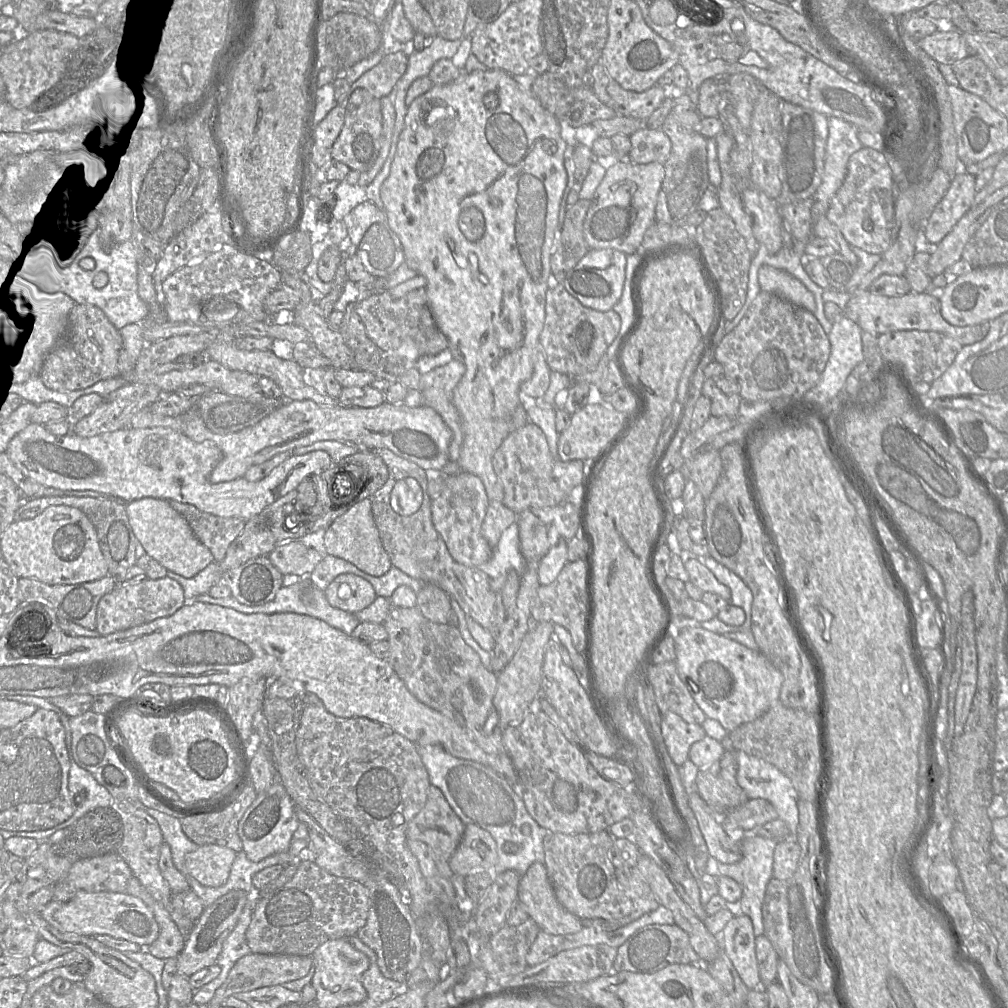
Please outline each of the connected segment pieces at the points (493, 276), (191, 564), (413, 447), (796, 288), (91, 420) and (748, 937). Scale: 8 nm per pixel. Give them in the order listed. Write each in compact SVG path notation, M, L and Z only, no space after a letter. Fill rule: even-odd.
M499 69L463 72L454 82L434 85L408 106L389 176L380 187L388 225L399 238L407 266L426 278L429 308L439 330L447 337L453 359L462 362L466 371L453 390L453 404L460 418L463 443L457 463L463 472L477 476L483 483L489 502L502 502L503 486L494 472L492 458L505 438L513 431L512 416L521 403L520 386L533 373L533 353L541 348L539 336L545 319L545 296L551 275L550 258L556 246L560 202L567 184L564 160L570 148L563 140L562 126L545 110L531 92L522 89L508 73Z
M151 497L133 500L125 503L125 511L133 534L146 554L167 571L192 578L214 561L210 550L197 539L186 519L170 506L168 500Z
M410 397L408 401L401 403L384 401L382 404L370 408L345 407L340 404L321 406L312 400L289 400L283 402L256 424L227 435L219 435L208 429L195 406L181 414L181 418L183 434L198 443L206 440L212 441L222 451L221 461L209 475L209 481L214 484L243 477L250 466L261 464L278 453L290 452L295 448L323 440L346 442L346 444L352 444L358 449L386 448L394 454L415 463L430 474L437 473L449 461L449 445L452 439L452 432L442 417L433 408L421 404L420 397Z
M762 265L758 270L761 291L774 294L811 313L815 312L814 295L793 275L770 265Z
M126 383L108 396L88 415L71 424L71 433L89 438L128 426L131 417L157 400L160 391L147 384Z
M739 912L726 924L720 935L724 952L749 990L761 988L755 938L752 920Z

